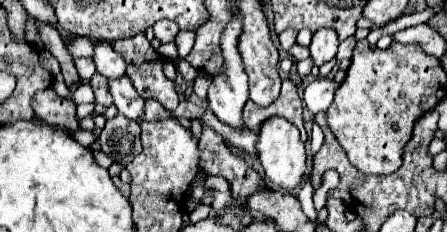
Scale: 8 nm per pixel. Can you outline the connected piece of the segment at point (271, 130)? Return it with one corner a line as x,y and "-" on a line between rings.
271,116
259,126
259,140
257,140
257,156
267,178
281,190
293,192
303,174
305,174
305,146
299,140
299,130
281,116

